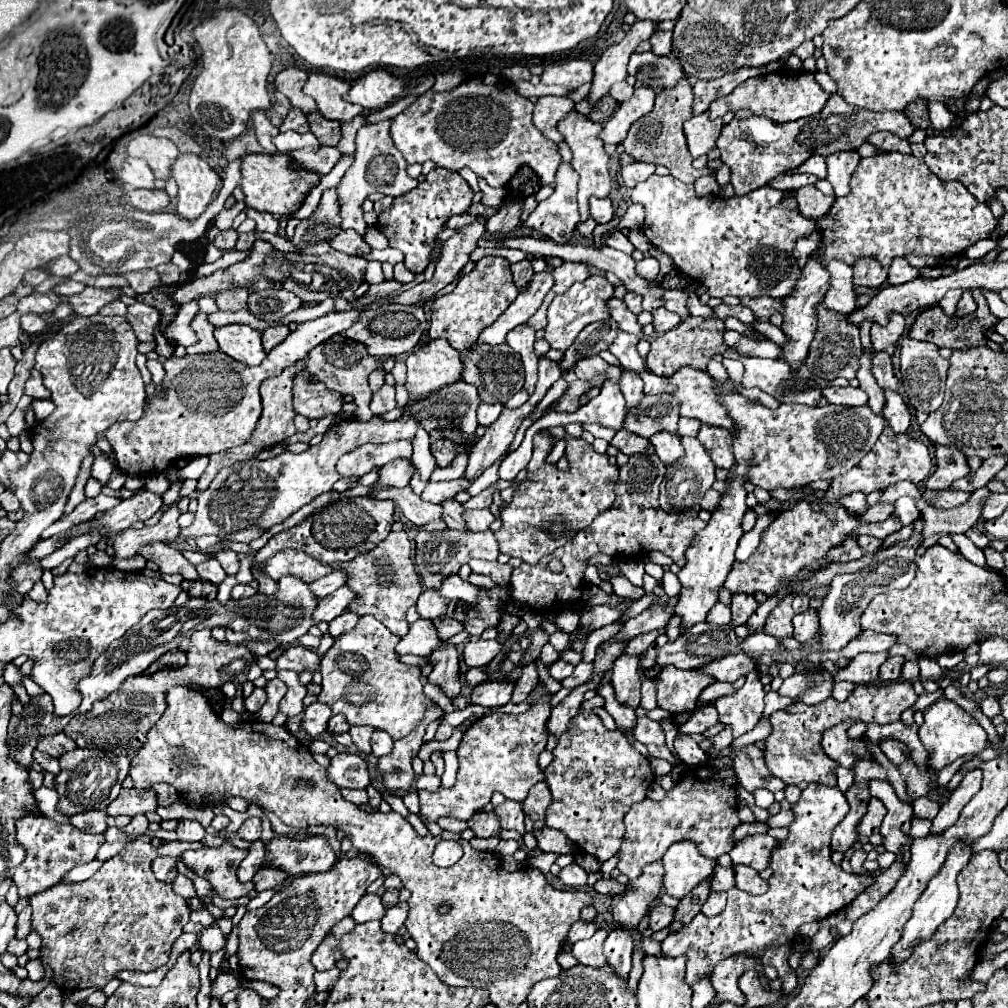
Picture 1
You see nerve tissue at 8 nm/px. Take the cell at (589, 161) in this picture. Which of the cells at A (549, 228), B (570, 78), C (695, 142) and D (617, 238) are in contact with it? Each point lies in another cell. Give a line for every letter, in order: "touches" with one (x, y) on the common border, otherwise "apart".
A: touches (576, 190)
B: apart
C: apart
D: apart

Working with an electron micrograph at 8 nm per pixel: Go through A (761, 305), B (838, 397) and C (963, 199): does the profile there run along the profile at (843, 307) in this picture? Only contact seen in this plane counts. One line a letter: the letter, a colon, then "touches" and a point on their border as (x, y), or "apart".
A: apart
B: apart
C: touches (829, 273)

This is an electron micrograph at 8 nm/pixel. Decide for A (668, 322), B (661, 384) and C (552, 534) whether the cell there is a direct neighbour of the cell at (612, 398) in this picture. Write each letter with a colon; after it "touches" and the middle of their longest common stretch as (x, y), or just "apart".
A: apart
B: apart
C: touches (555, 426)

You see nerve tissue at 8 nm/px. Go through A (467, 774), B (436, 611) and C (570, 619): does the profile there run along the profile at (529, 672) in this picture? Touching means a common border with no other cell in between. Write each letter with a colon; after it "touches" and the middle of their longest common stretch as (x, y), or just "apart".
A: touches (533, 689)
B: apart
C: apart

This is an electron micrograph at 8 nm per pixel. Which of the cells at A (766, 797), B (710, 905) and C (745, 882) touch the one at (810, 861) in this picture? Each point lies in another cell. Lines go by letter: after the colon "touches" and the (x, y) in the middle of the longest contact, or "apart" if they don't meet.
A: apart
B: touches (719, 912)
C: touches (752, 893)

